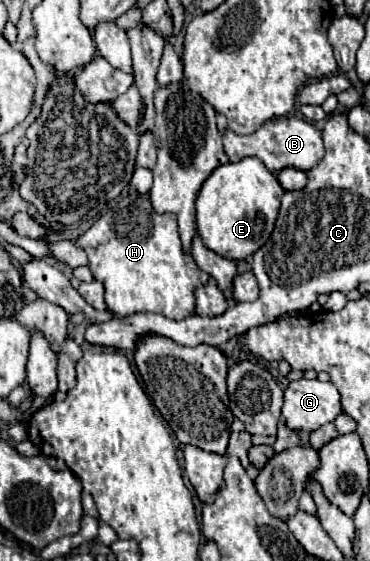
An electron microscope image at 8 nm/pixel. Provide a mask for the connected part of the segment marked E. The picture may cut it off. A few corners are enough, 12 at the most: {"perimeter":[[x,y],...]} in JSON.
{"perimeter":[[258,160],[218,166],[196,200],[204,244],[252,256],[284,188]]}

